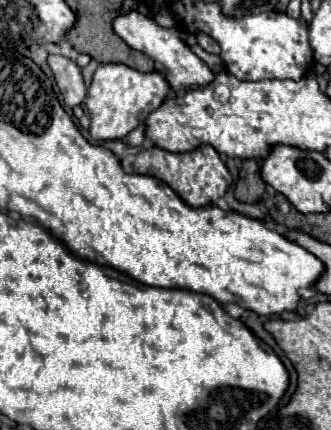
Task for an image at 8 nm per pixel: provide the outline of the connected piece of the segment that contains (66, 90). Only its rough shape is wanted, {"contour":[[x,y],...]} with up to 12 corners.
{"contour":[[62,55],[48,65],[64,105],[82,105],[86,97],[80,67]]}

